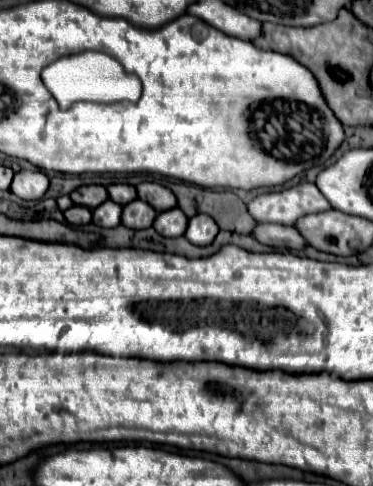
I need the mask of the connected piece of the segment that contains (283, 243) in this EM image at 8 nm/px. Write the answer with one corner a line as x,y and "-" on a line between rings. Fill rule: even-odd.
257,223
253,227
253,237
271,247
285,247
285,249
301,249
305,247
305,239
297,233
295,227
287,225
277,225
277,223

